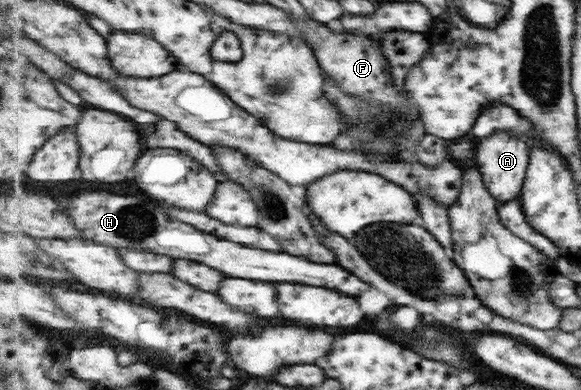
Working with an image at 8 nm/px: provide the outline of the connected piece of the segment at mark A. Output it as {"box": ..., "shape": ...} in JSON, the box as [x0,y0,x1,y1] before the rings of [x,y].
{"box":[477,132,530,204],"shape":[[[498,132],[488,138],[480,138],[477,163],[488,191],[499,204],[516,200],[522,195],[528,176],[530,163],[529,146],[525,144],[525,136],[517,136],[514,132]]]}

